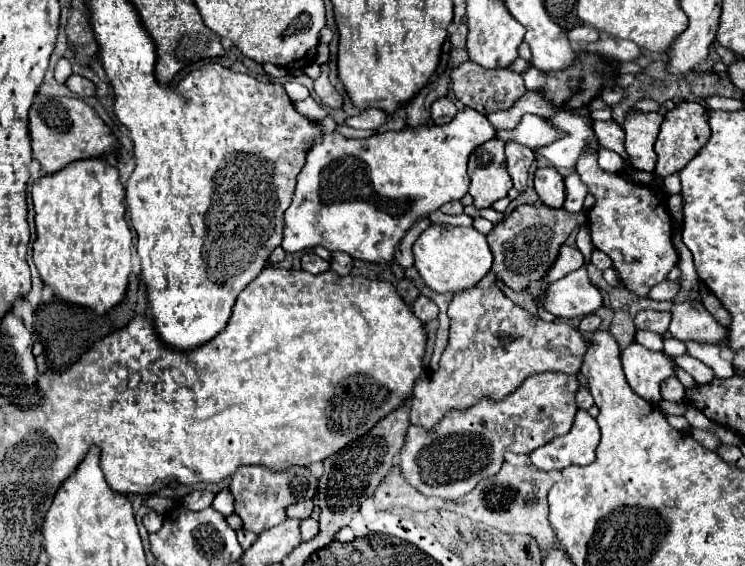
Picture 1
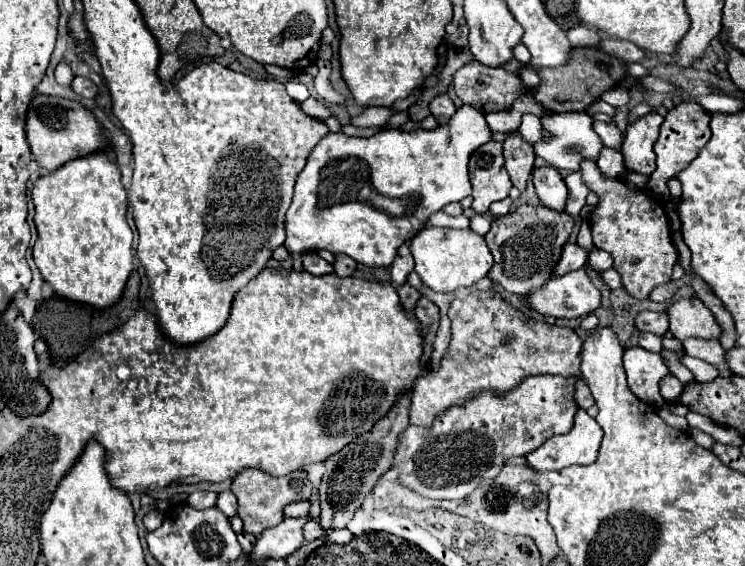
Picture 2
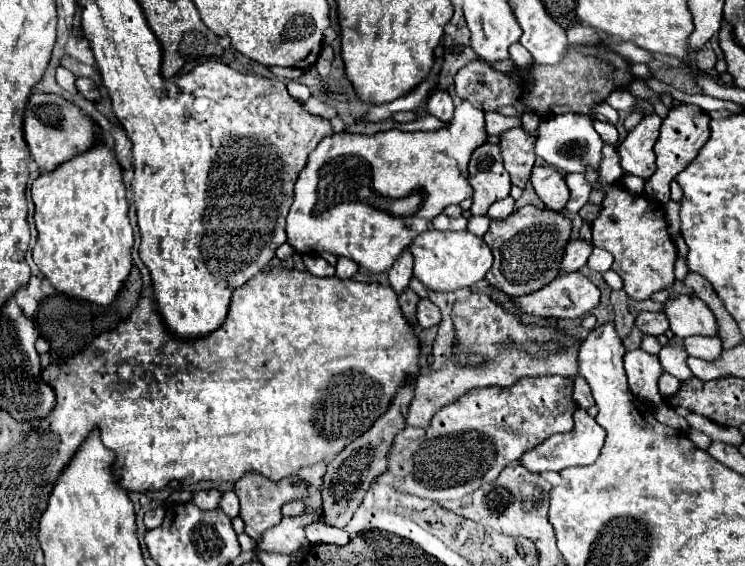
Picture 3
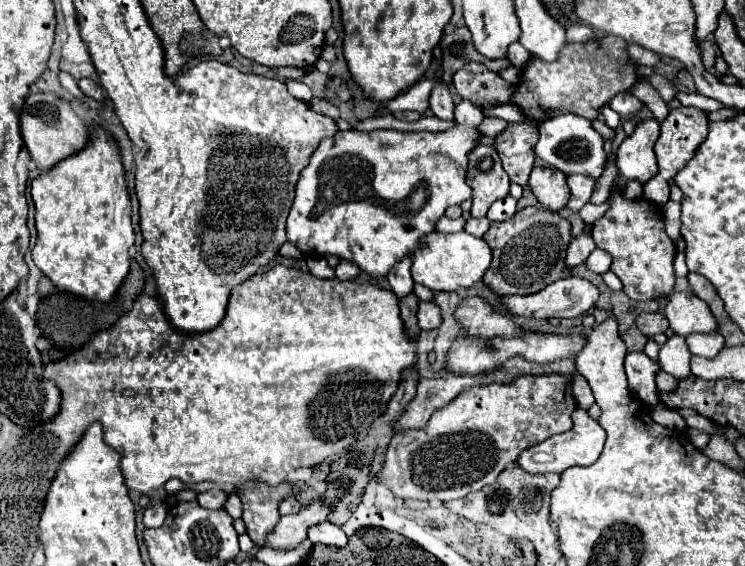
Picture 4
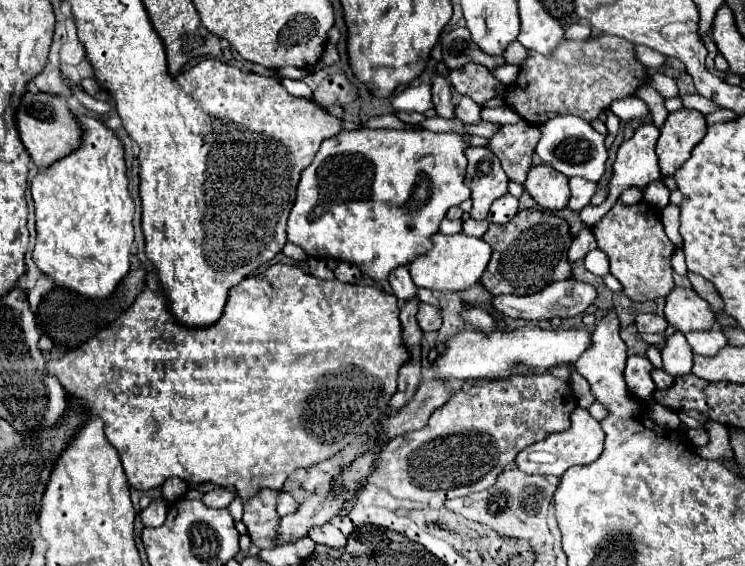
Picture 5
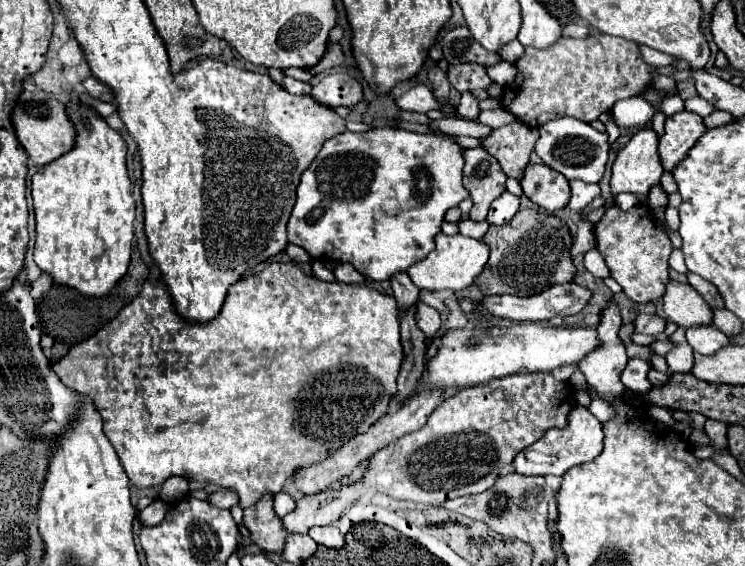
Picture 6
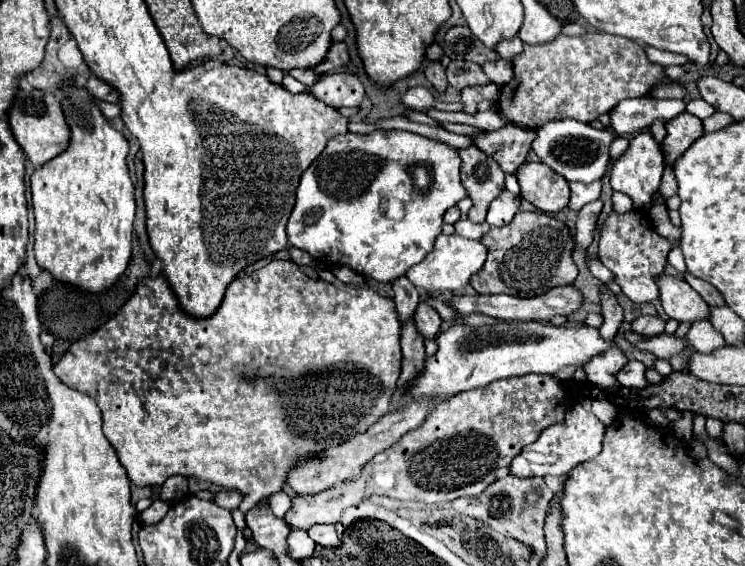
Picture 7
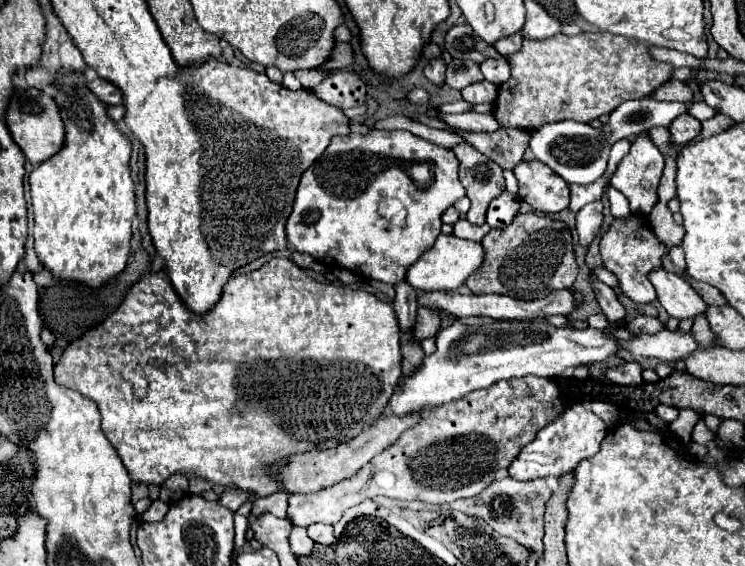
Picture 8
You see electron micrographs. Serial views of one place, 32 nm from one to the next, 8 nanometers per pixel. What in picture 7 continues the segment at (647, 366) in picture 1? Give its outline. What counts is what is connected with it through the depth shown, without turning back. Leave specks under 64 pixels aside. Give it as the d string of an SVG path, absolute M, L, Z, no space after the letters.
M628 362L622 370L616 372L616 380L622 384L622 386L628 386L628 388L644 388L646 386L646 378L644 378L644 372L646 372L646 366L642 362Z

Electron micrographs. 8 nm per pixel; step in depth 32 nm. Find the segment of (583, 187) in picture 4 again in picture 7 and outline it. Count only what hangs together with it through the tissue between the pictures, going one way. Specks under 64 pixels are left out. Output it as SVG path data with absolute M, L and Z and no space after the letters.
M602 180L598 182L592 182L592 184L570 184L570 204L568 208L572 208L574 212L578 212L584 204L588 202L594 202L600 198L600 192L602 192Z

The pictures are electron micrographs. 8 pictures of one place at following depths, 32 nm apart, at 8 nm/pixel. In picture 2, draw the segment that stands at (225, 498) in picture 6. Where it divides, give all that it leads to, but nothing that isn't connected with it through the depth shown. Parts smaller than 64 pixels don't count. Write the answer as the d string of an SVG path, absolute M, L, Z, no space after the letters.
M198 490L198 492L192 492L188 496L188 504L198 508L198 510L206 510L206 508L214 508L216 506L216 500L218 500L218 492L204 492L204 490Z

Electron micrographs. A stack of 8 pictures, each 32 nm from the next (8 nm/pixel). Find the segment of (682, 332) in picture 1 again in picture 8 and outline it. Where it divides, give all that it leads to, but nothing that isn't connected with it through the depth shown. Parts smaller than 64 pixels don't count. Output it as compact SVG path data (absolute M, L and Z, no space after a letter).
M662 266L654 268L648 276L652 286L656 288L658 302L670 316L682 320L706 312L704 300L698 296L698 292L690 286L688 280L664 270Z

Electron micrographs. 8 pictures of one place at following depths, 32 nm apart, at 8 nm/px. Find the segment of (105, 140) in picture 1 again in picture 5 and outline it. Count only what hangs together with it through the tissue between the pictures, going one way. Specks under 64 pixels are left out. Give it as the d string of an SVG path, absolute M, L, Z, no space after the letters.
M26 92L22 96L20 108L16 112L16 126L22 144L26 146L30 158L38 168L48 168L52 162L60 160L62 156L70 154L80 144L80 128L74 116L68 110L68 104L64 98L56 98L44 92Z

